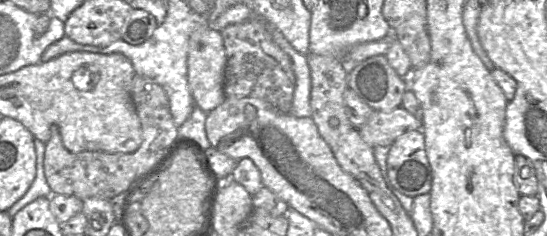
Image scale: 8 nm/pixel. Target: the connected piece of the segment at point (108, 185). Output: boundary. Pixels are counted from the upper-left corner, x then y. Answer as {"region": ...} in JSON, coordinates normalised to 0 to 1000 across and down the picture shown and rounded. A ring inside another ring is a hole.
{"region":[[[247,314],[238,398],[260,547],[260,606],[243,648],[176,640],[130,648],[117,623],[106,538],[93,538],[93,581],[80,653],[80,725],[97,822],[137,831],[148,847],[166,835],[201,847],[225,822],[250,742],[271,720],[296,661],[325,572],[302,381],[276,331]]]}

